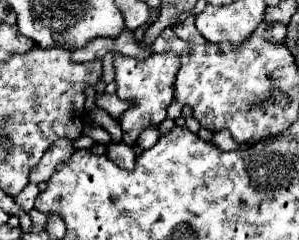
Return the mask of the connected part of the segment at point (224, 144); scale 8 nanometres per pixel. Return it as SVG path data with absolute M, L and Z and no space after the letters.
M221 130L214 133L211 141L213 142L213 144L218 146L218 148L224 151L236 150L240 147L240 144L238 144L232 138L232 136L227 130Z

